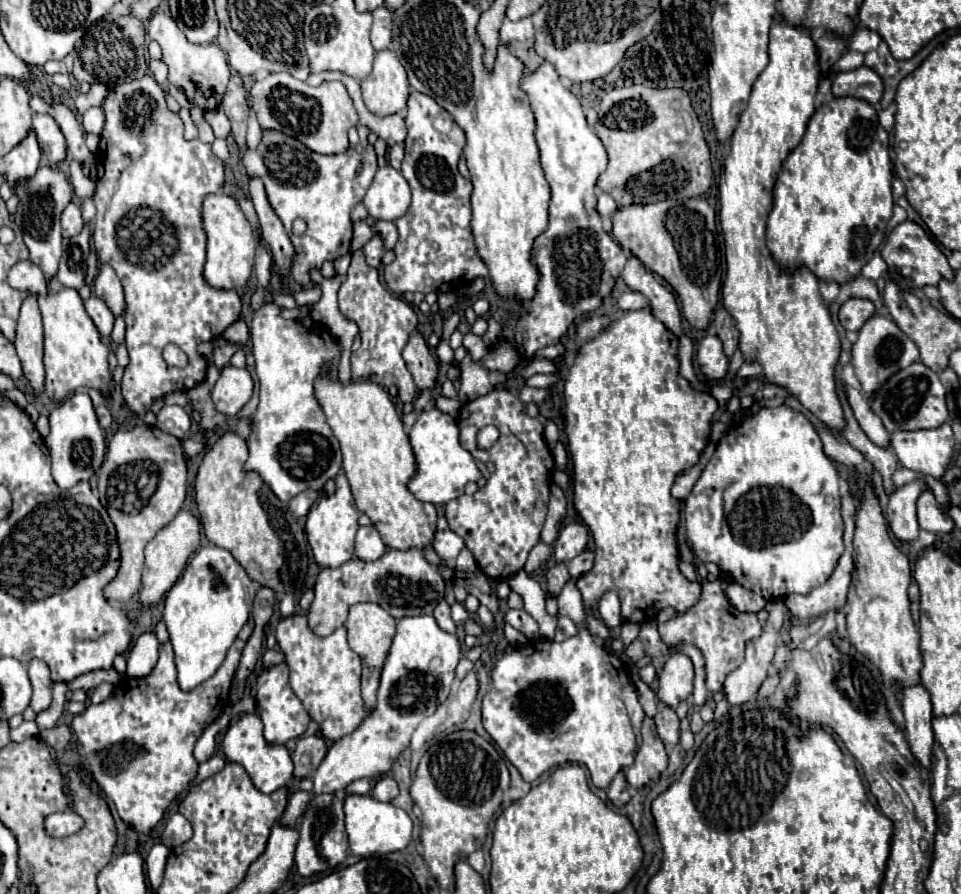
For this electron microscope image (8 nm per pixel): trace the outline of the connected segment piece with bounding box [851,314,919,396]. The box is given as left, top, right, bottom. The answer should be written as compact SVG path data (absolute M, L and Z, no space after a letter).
M873 314L865 324L863 328L859 330L859 338L857 342L853 344L853 366L855 366L855 374L865 390L867 396L873 396L873 392L891 376L895 374L897 370L913 364L919 360L919 350L917 350L917 344L907 336L903 334L903 330L887 316L881 316L881 314Z

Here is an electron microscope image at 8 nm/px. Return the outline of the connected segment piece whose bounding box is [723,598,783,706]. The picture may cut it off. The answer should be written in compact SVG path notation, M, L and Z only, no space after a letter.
M781 598L769 600L767 606L765 606L765 610L769 612L769 620L767 620L767 624L765 624L763 634L747 644L745 662L743 662L737 670L733 670L733 672L727 676L727 680L725 680L725 690L723 690L723 692L725 692L725 698L727 698L727 702L729 702L731 706L741 706L743 702L749 702L749 700L755 696L755 692L759 690L759 686L763 684L763 680L767 678L767 670L769 670L769 666L771 666L775 648L777 648L777 644L779 644L779 632L781 632L781 626L783 626L783 600L781 600Z

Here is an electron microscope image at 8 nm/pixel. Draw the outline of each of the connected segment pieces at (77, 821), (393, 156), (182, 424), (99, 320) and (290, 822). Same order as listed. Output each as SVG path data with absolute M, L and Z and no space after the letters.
M63 810L49 814L45 820L45 830L49 836L71 836L83 828L83 818L73 810Z
M395 144L395 146L389 148L389 164L391 164L395 170L401 168L403 156L405 156L405 152L403 152L403 146L401 146L401 144Z
M163 406L161 412L157 414L157 428L167 434L173 434L179 440L187 436L189 426L191 426L191 416L181 406Z
M91 296L89 300L85 300L85 310L89 314L89 318L93 320L93 324L97 326L99 334L107 340L111 336L111 330L113 330L113 322L115 322L115 316L111 314L111 310L105 306L103 300L99 300L97 296Z
M303 790L291 794L291 800L289 800L283 816L279 818L279 822L287 824L287 826L297 826L301 814L305 812L305 808L307 808L307 804L309 804L309 800L311 800L311 796L309 796L307 792L303 792Z

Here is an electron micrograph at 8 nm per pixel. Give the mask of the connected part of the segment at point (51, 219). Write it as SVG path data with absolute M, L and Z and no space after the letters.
M45 164L39 166L37 172L31 178L21 178L13 184L13 194L19 198L17 212L15 212L15 224L23 232L23 240L29 248L29 260L35 262L47 278L53 278L57 274L59 258L61 258L61 212L73 198L73 186L69 182L69 176L61 172L57 166Z

